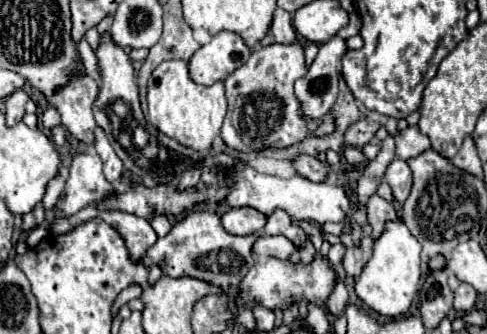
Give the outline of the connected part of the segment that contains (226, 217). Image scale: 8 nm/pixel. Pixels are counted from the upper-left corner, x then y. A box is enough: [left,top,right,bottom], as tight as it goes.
[222,207,266,235]

